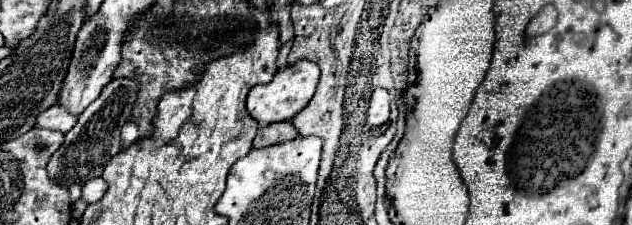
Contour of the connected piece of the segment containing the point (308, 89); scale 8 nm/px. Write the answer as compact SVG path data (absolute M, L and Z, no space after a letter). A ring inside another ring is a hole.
M300 59L294 65L288 65L286 69L278 71L270 83L252 87L248 93L248 99L246 99L246 109L258 123L276 123L276 121L292 119L312 99L314 89L318 85L318 77L320 77L318 65L312 61L306 61L306 59Z

